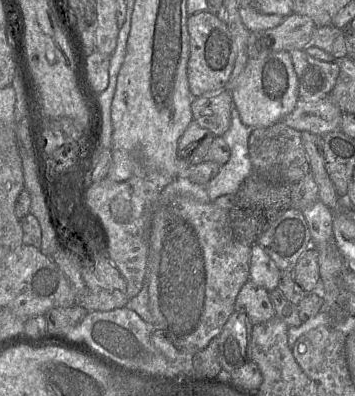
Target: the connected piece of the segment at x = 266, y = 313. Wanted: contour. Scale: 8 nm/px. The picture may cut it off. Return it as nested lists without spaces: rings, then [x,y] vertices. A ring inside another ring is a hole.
[[[248,280],[235,300],[235,311],[244,312],[252,325],[269,321],[276,316],[269,292]]]

